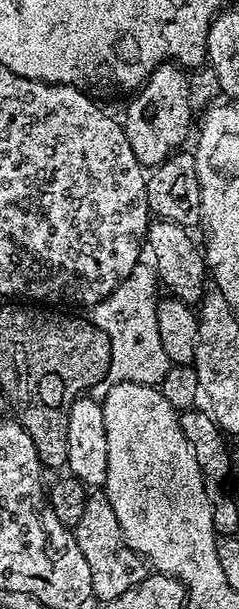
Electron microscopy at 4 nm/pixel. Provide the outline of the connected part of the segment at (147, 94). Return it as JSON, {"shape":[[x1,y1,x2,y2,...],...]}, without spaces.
{"shape":[[174,63,157,65,150,73,142,88,133,94,134,97,130,101,130,106,126,109,126,121,124,120,124,128,126,130,126,138,128,139,128,147,132,147,132,155,136,155,136,159,144,167,153,167,164,163,164,159,168,159,170,154,175,152,186,141,186,136,190,133,190,120,196,117,196,112,189,103,189,83,187,70,179,67]]}

